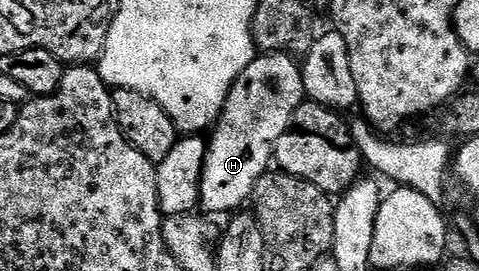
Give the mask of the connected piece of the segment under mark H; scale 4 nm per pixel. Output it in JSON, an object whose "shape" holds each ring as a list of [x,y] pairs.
{"shape":[[[259,54],[250,62],[248,69],[244,69],[244,73],[236,77],[226,98],[222,114],[219,115],[208,139],[206,160],[200,181],[200,197],[202,198],[200,207],[203,212],[211,216],[222,215],[225,211],[234,213],[241,208],[238,206],[245,199],[247,202],[253,196],[254,186],[260,181],[262,175],[267,174],[269,167],[266,166],[271,166],[275,145],[280,141],[280,137],[284,137],[284,133],[289,131],[291,123],[294,122],[294,111],[305,99],[306,90],[302,80],[301,66],[289,55]]]}

